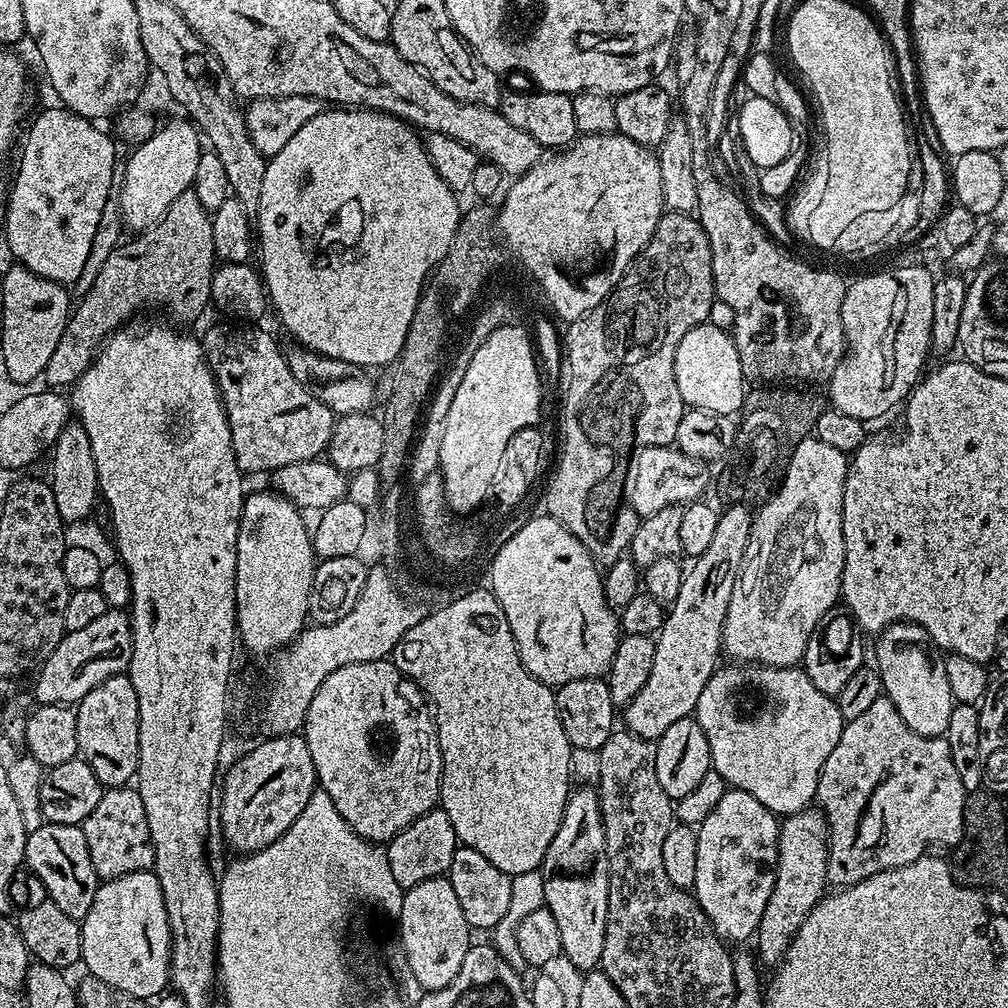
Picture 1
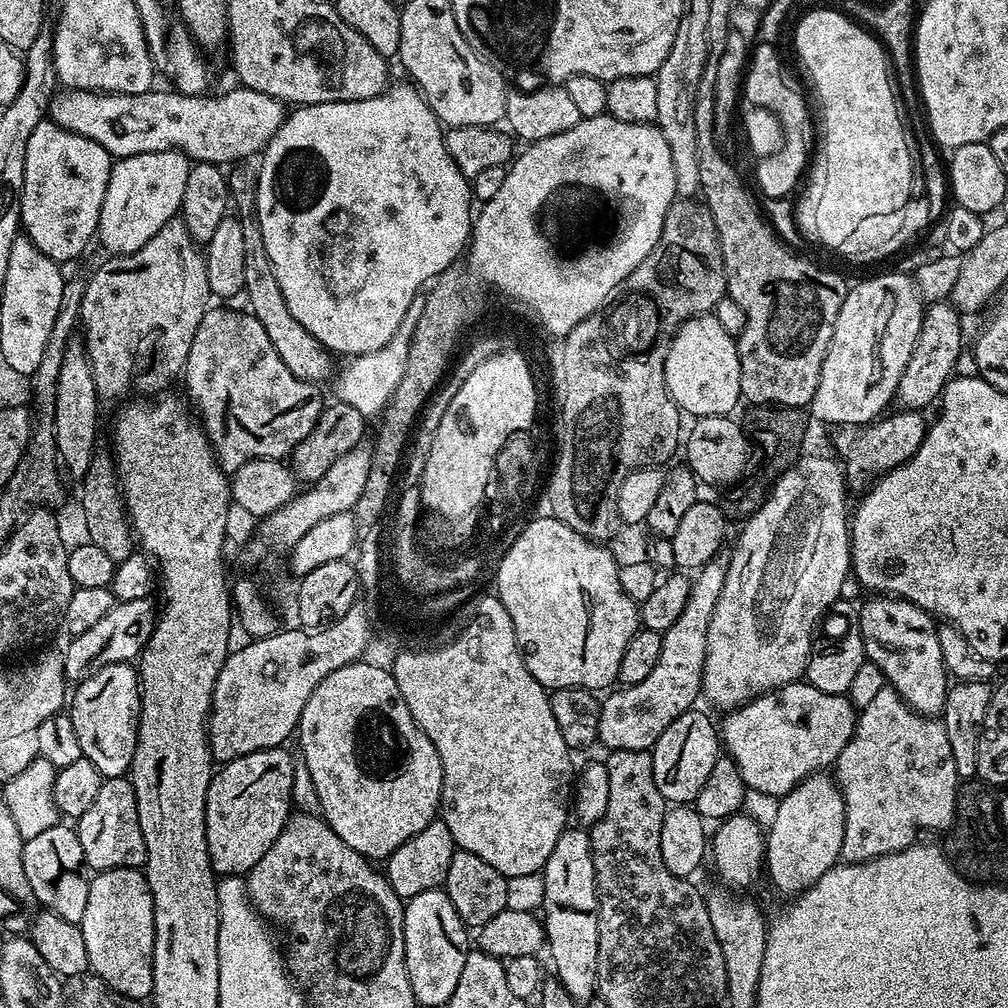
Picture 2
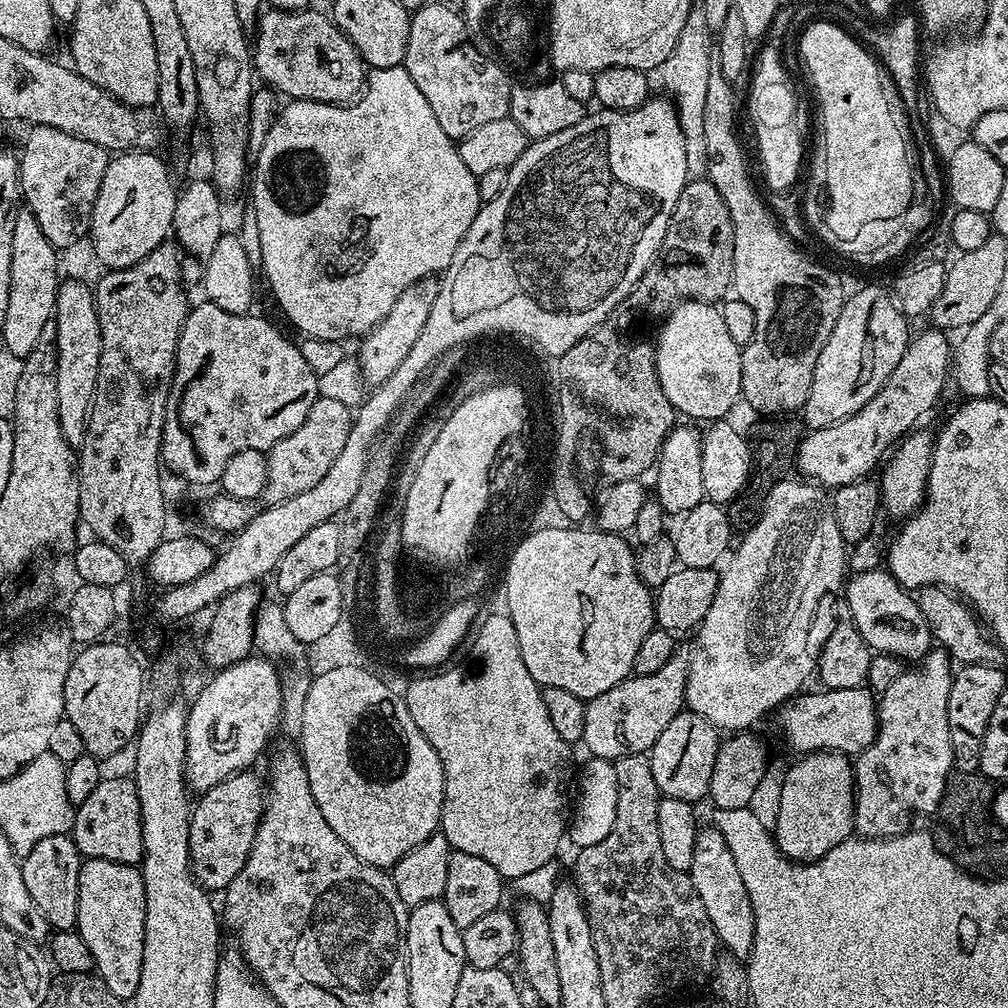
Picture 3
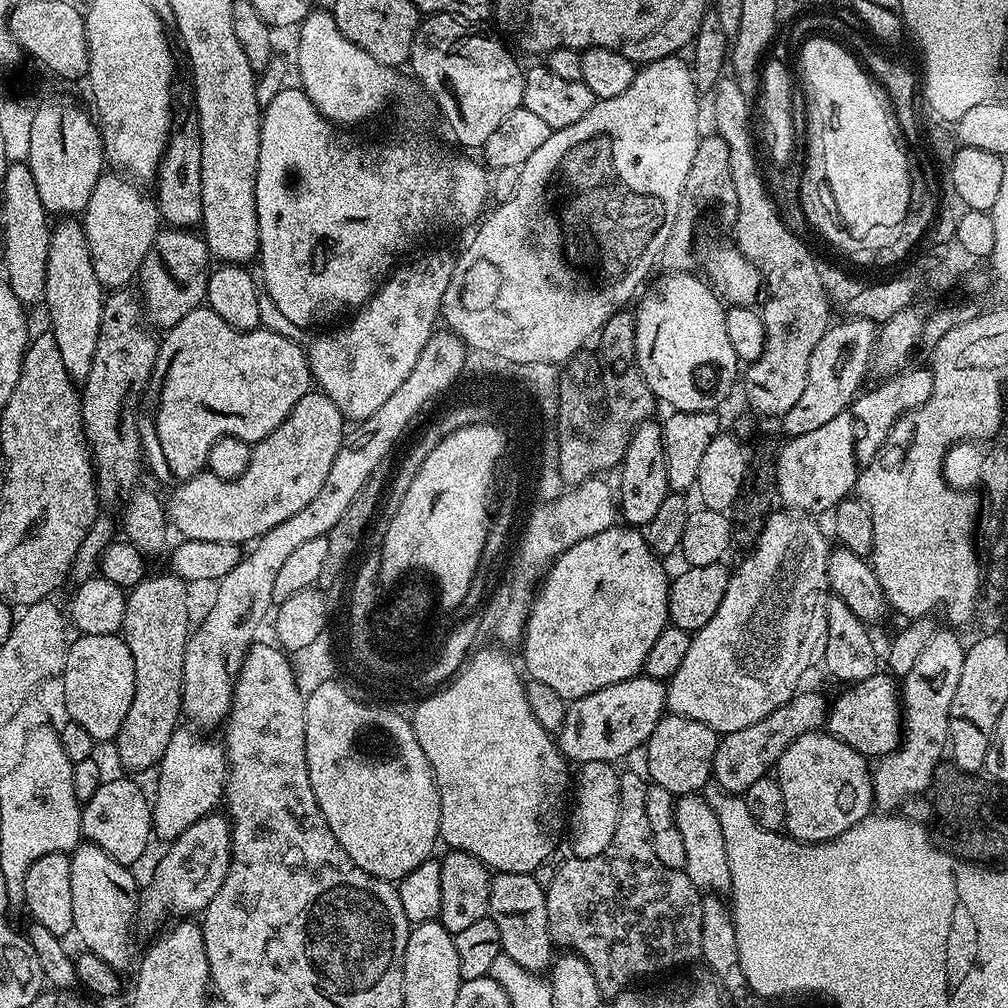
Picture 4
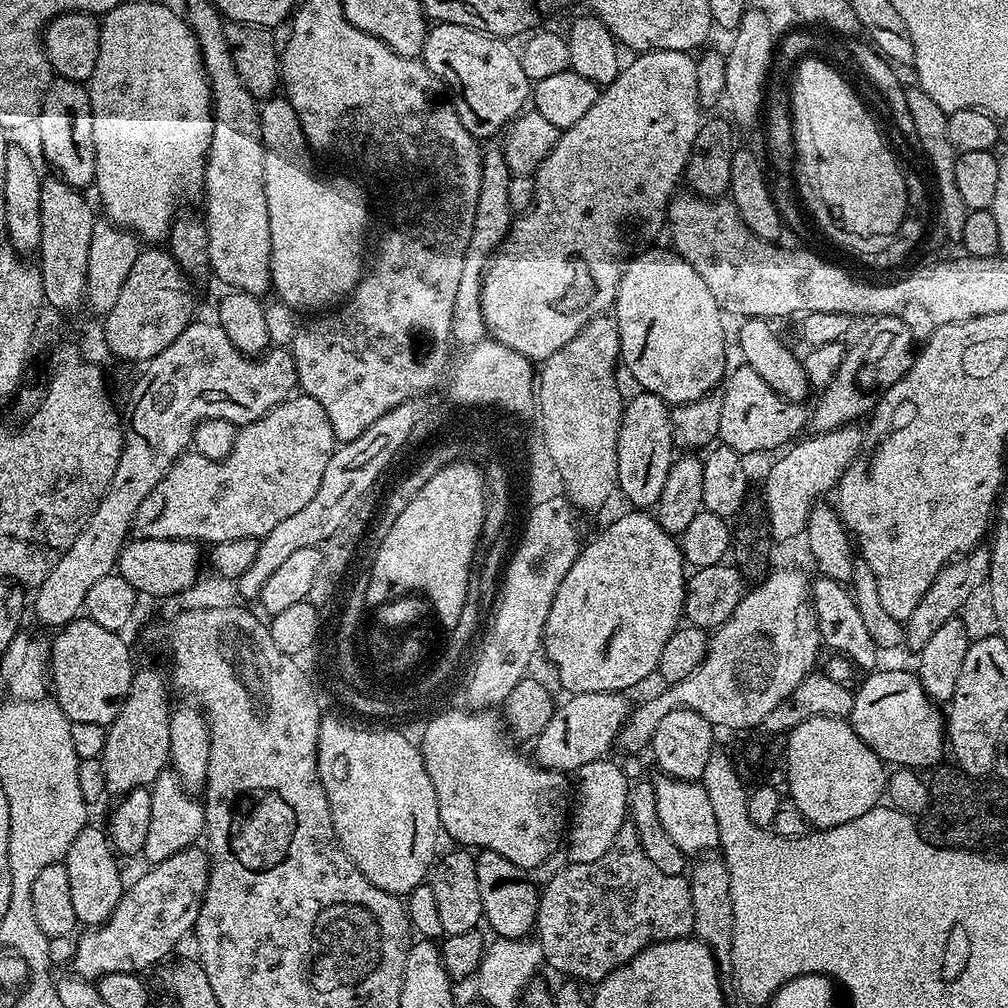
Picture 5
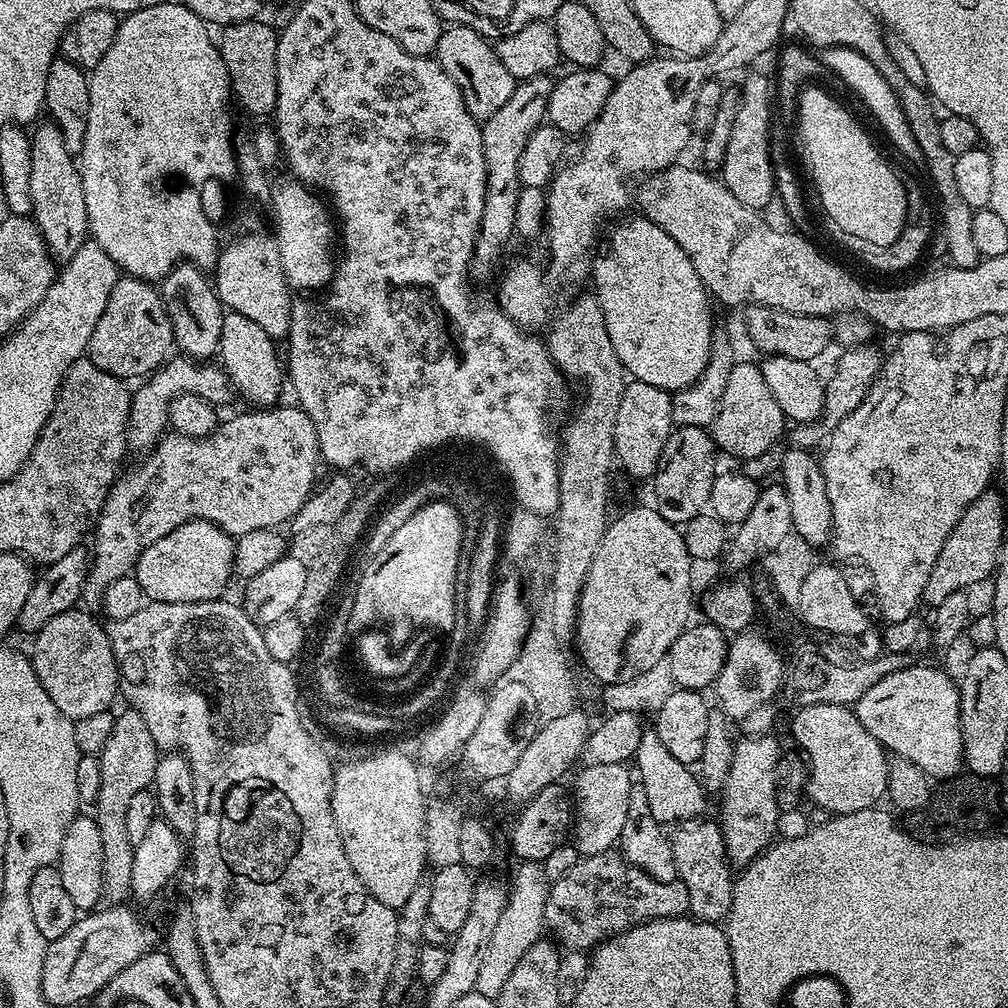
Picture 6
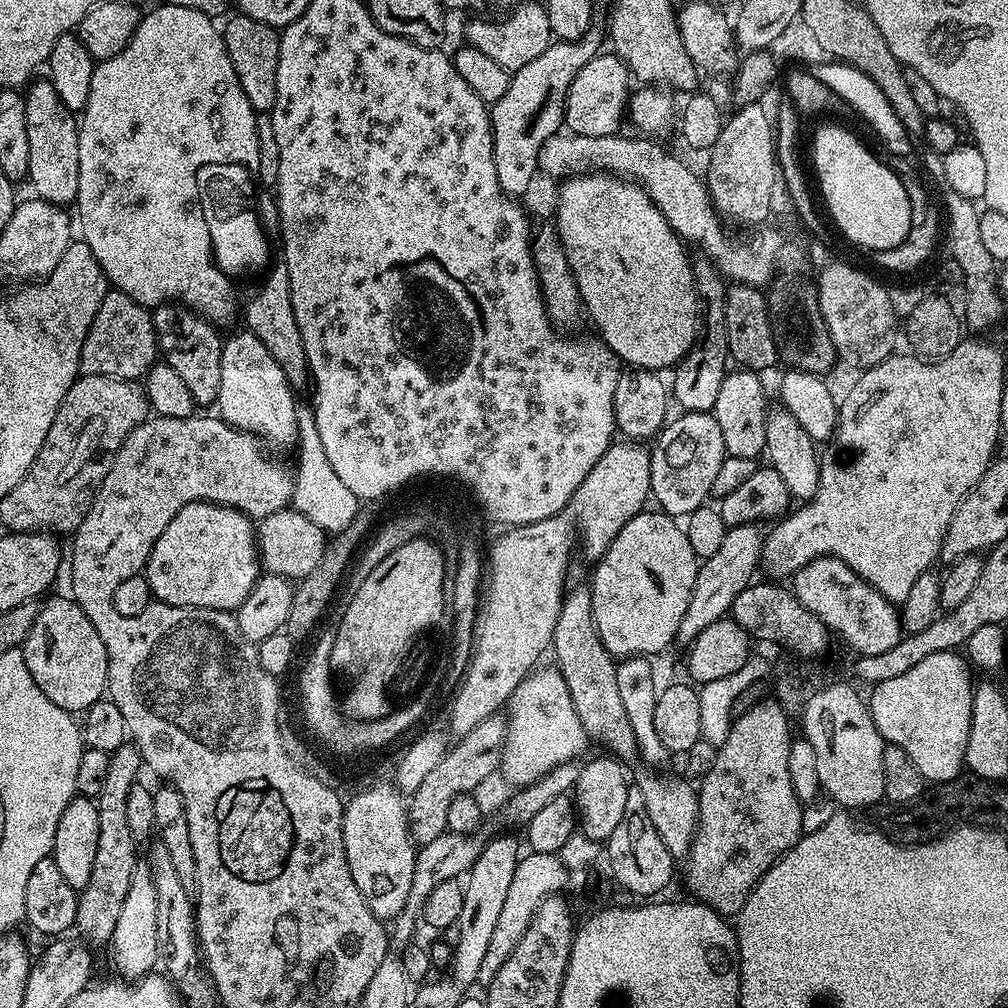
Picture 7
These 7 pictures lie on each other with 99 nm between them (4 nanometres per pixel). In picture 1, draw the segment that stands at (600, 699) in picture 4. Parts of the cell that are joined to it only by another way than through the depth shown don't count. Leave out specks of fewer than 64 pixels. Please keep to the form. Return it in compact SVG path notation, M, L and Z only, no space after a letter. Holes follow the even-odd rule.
M733 504L725 509L720 512L718 527L714 529L714 539L710 546L706 546L701 556L691 561L692 569L689 567L685 571L682 590L678 590L678 598L667 609L664 624L655 637L654 670L650 678L646 678L646 686L642 686L638 694L634 694L629 704L623 705L623 727L639 739L657 741L662 734L666 734L666 730L670 730L670 726L674 726L674 722L689 719L695 713L698 698L702 698L706 682L718 667L716 659L721 659L726 610L730 606L730 594L734 590L736 575L742 566L754 519L753 509L747 504Z

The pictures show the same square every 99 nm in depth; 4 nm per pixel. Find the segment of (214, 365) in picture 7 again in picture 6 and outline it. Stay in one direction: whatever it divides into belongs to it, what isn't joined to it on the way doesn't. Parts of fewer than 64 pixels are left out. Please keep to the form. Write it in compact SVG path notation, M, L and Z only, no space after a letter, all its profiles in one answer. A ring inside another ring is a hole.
M181 262L171 268L158 291L170 318L173 345L189 360L208 362L219 353L226 309L218 298L213 281L204 276L207 276L205 269L197 264Z

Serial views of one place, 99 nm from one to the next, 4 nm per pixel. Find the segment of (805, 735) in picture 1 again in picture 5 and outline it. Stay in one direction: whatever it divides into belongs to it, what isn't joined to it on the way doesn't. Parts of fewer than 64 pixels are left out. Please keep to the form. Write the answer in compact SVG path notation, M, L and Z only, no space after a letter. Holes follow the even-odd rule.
M873 671L852 697L852 729L878 754L885 765L925 770L946 756L946 716L929 699L919 675L912 672ZM873 675L873 676L872 676Z

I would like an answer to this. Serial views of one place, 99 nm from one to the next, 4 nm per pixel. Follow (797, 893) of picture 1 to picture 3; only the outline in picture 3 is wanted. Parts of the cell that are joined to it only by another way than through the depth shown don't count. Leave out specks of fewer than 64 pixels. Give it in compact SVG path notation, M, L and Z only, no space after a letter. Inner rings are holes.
M810 752L796 758L780 784L780 813L776 816L774 835L780 853L790 860L807 862L822 858L834 846L849 839L856 819L856 773L854 764L842 752Z

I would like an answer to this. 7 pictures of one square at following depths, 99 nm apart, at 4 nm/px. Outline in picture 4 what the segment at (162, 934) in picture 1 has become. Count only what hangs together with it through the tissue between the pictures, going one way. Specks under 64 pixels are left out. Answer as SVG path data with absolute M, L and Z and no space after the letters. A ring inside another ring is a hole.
M81 842L76 845L76 849L70 853L72 861L70 862L70 894L74 897L74 932L80 935L80 940L84 943L83 947L89 952L98 954L98 958L102 958L102 962L106 962L111 968L117 970L131 969L134 964L134 956L132 960L132 923L138 920L138 884L136 888L136 880L132 877L133 869L126 864L114 862L114 858L110 858L110 854L106 854L106 850L98 850L98 846Z

